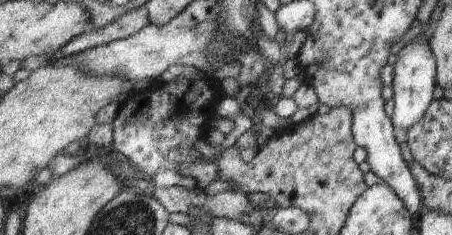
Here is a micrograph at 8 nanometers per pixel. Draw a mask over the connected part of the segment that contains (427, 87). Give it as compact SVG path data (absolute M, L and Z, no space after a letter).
M420 35L407 42L399 50L397 60L395 60L392 68L393 114L391 114L390 120L393 127L401 128L407 132L411 126L415 125L415 122L419 122L419 118L423 116L423 112L431 104L432 92L436 86L434 60L429 48L427 48L427 43L423 41Z

